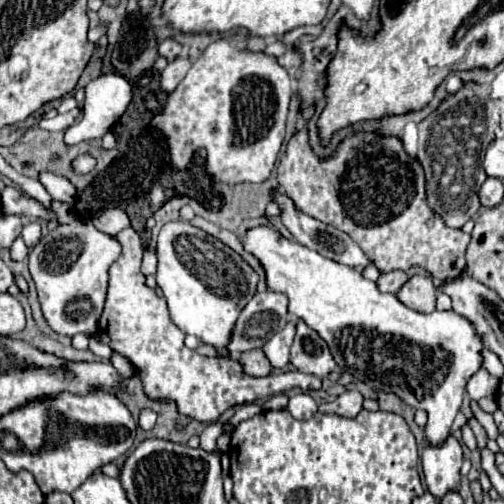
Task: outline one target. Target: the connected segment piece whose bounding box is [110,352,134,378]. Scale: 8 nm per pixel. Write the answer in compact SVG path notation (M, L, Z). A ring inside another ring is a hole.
M114 352L114 354L110 356L110 362L112 362L112 366L122 374L122 378L130 378L130 376L134 374L134 366L132 366L124 356L120 356L118 352Z

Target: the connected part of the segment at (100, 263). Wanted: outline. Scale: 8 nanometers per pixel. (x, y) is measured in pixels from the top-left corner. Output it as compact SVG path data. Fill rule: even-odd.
M74 220L72 224L58 226L28 254L28 268L36 284L42 314L48 326L62 336L94 336L106 300L108 268L118 258L120 246L112 236L98 232L92 222Z

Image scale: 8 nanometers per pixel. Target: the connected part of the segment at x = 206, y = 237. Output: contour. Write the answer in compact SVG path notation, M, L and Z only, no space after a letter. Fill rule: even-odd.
M186 220L162 226L156 242L156 256L156 282L168 302L172 322L184 334L198 336L204 344L214 346L226 356L226 342L230 340L240 310L256 292L258 274L234 250Z

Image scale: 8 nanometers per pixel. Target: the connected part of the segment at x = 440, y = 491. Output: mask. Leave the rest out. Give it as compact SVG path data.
M454 436L442 446L426 446L422 454L422 468L428 492L442 500L450 492L460 492L462 448Z

